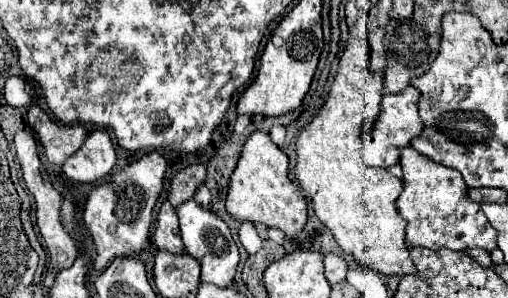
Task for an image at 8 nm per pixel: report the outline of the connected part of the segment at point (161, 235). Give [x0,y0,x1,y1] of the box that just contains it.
[152,201,184,253]

